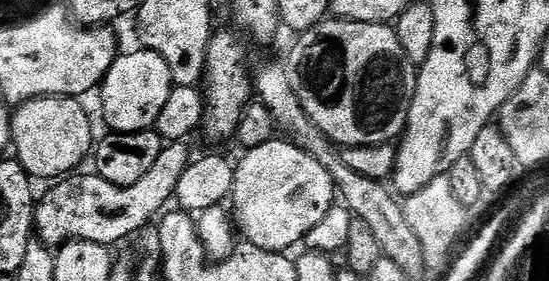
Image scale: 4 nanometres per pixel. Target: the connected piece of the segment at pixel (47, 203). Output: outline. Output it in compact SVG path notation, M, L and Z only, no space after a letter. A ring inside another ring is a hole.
M185 141L169 143L162 149L156 162L152 164L152 168L148 168L148 172L144 172L144 176L140 176L140 180L136 180L136 184L131 186L117 186L93 172L87 172L87 174L74 172L61 180L55 181L51 185L54 187L43 198L39 197L37 199L34 208L32 226L37 237L51 248L56 248L69 240L95 242L110 248L113 247L113 242L118 242L121 238L128 237L129 234L137 235L151 221L152 218L150 217L154 213L157 215L163 209L161 206L166 201L171 201L176 184L180 180L180 176L186 171L186 167L192 158L192 154L186 151L186 145Z

